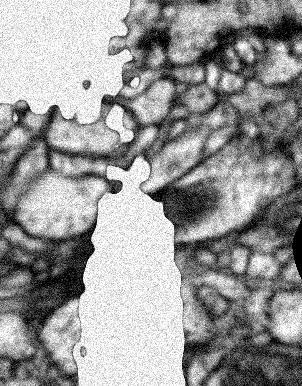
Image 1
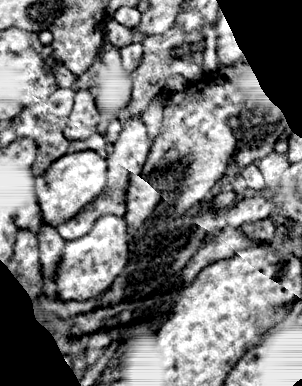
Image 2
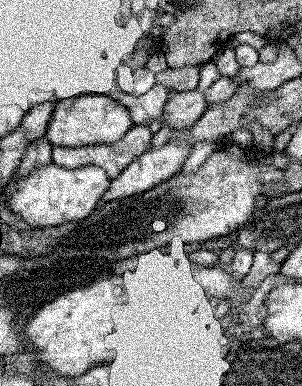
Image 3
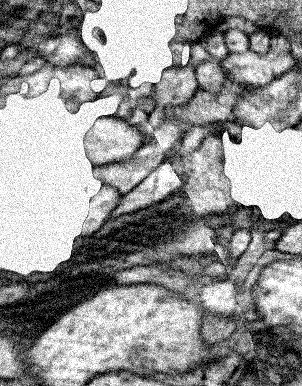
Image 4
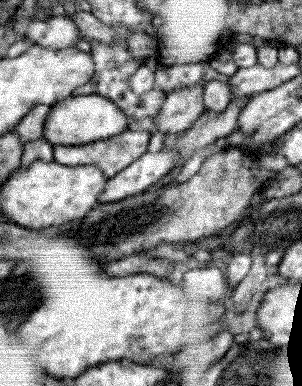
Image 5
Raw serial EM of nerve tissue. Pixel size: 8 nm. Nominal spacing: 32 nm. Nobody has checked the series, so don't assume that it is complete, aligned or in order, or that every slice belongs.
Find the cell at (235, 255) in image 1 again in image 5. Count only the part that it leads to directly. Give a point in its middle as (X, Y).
(240, 266)

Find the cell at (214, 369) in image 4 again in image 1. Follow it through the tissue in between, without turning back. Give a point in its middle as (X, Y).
(198, 370)

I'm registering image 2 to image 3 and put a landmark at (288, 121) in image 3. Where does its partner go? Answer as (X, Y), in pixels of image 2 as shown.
(202, 42)

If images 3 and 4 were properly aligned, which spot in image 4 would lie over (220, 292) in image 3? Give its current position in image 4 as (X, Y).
(230, 308)

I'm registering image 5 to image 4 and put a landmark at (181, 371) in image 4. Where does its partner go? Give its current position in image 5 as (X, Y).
(174, 353)

